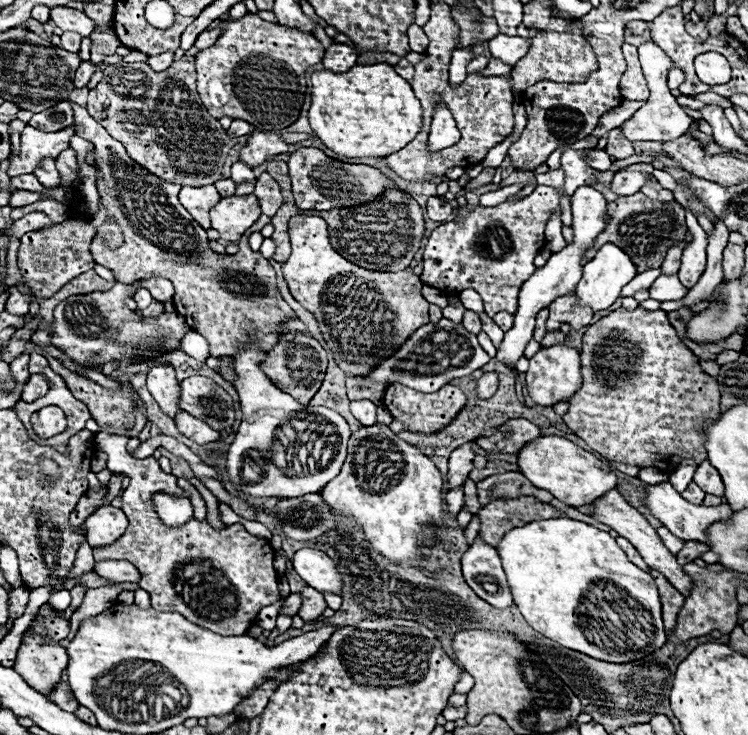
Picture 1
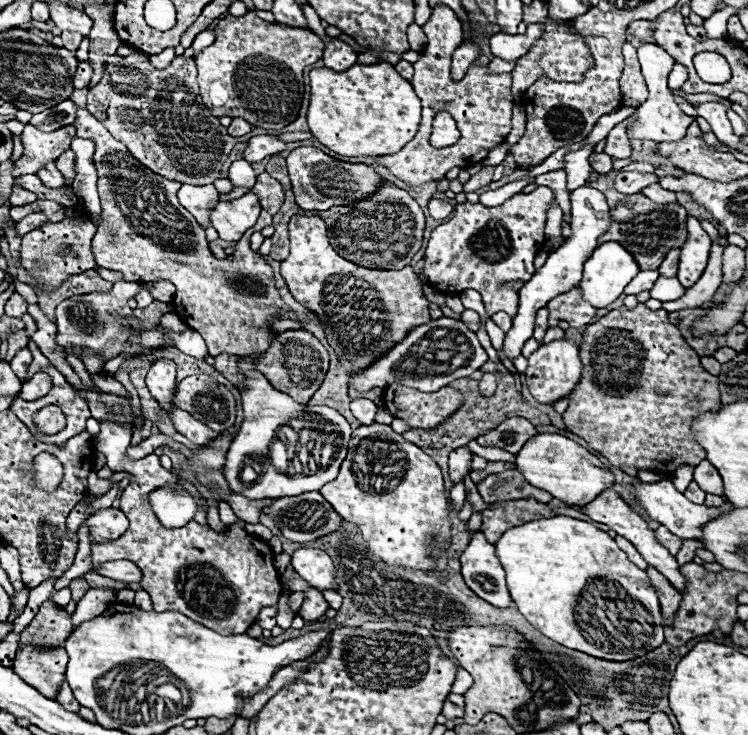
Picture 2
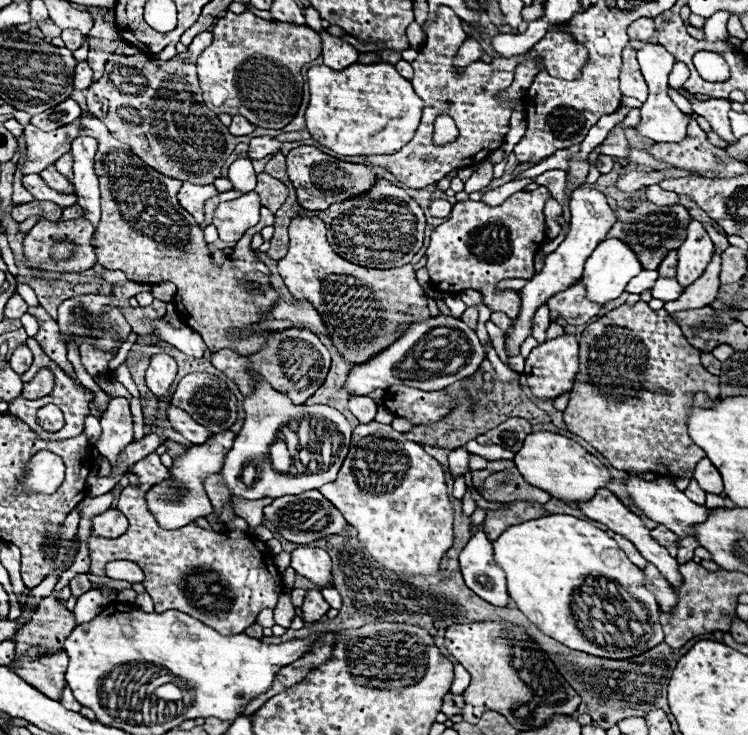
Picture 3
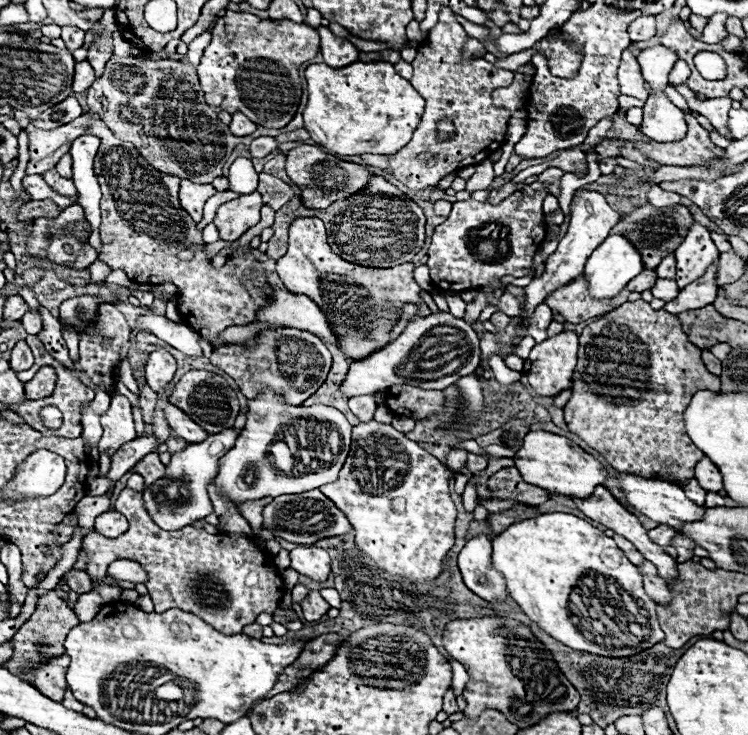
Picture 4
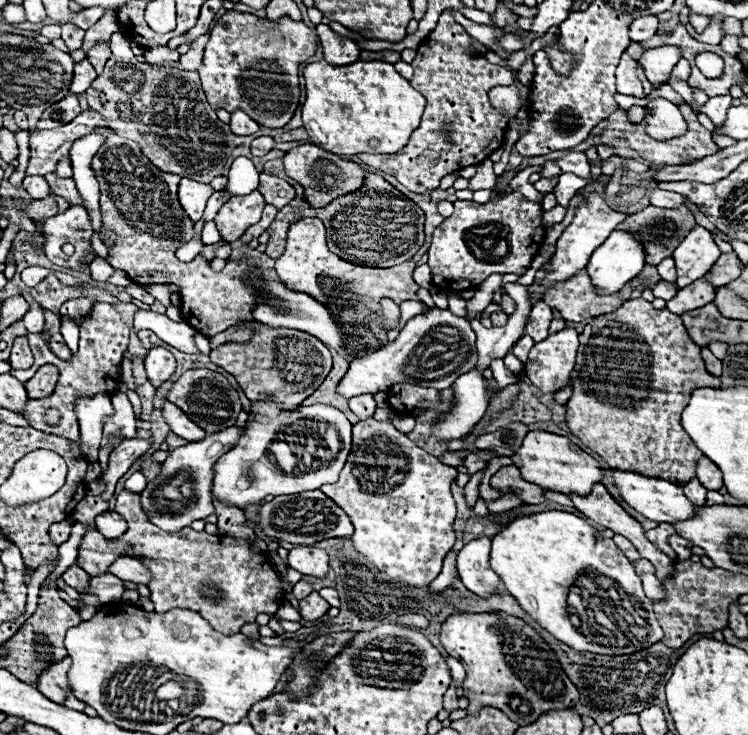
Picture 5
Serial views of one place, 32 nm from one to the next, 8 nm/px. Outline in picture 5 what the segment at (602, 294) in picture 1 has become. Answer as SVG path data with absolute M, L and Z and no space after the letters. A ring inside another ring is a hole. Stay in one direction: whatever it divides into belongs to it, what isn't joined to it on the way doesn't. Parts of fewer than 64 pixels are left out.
M614 230L588 262L598 292L616 292L644 268L644 244L630 230Z

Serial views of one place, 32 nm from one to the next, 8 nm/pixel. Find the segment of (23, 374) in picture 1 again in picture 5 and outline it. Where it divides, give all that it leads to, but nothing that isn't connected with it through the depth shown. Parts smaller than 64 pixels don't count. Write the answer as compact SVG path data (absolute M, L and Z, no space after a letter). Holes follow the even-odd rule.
M18 336L14 340L12 354L10 354L8 362L10 362L12 368L28 368L32 364L32 350L28 346L28 338L26 336Z

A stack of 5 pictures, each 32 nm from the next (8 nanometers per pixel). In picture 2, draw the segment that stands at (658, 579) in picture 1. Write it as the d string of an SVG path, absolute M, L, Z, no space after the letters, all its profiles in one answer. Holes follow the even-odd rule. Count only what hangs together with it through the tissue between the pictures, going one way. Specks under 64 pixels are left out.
M652 566L646 568L646 574L650 578L650 586L656 590L658 600L660 600L660 608L662 614L666 616L666 624L670 624L670 616L674 616L674 608L678 606L678 600L682 600L678 596L678 590L674 586L670 586L670 582Z

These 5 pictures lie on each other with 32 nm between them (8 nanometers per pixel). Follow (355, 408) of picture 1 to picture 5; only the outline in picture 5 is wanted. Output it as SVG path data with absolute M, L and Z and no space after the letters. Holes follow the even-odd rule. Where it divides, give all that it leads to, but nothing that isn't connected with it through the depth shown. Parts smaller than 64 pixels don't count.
M360 394L356 398L350 398L350 410L354 414L358 414L362 420L366 420L366 418L370 418L374 414L376 402L374 402L372 394Z

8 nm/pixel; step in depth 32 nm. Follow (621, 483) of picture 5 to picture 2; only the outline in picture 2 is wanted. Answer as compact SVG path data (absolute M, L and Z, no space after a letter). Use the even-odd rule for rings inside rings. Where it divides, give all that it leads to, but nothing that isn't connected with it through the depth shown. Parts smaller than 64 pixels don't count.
M636 480L632 484L632 492L638 500L638 504L648 512L648 516L660 524L664 524L672 534L676 534L678 538L696 538L698 540L698 528L702 528L702 524L706 524L706 520L714 518L718 512L730 512L730 506L718 506L718 508L708 508L704 504L694 504L690 502L682 492L678 492L674 488L674 484L670 480L658 480L652 484L640 482Z

